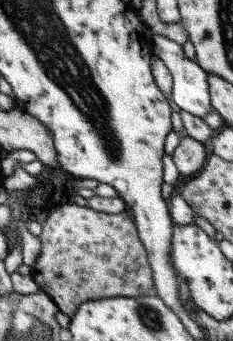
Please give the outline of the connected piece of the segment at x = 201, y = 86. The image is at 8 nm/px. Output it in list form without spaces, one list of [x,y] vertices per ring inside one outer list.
[[[153,33],[151,41],[155,57],[159,57],[165,63],[165,67],[173,77],[171,99],[175,101],[175,105],[193,117],[205,119],[213,111],[207,73],[197,63],[185,59],[183,47],[169,41],[167,37]]]

